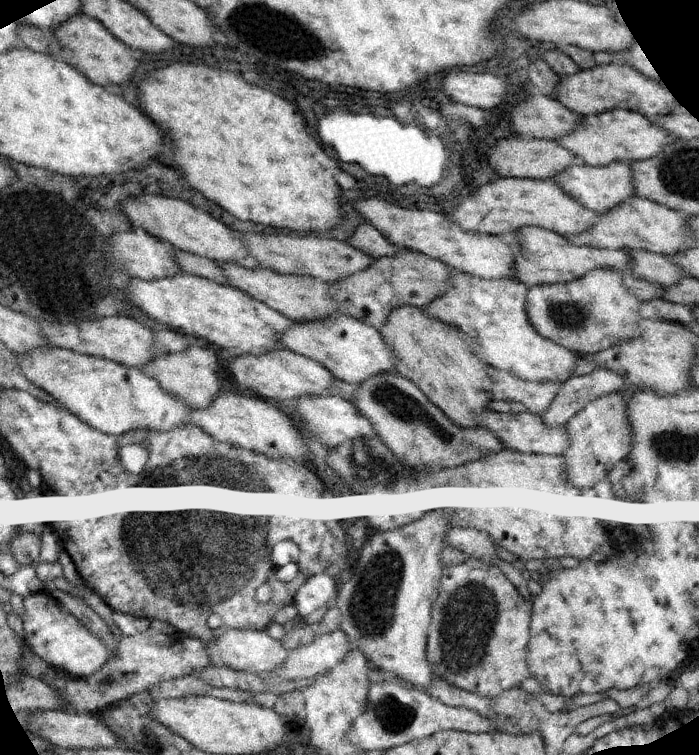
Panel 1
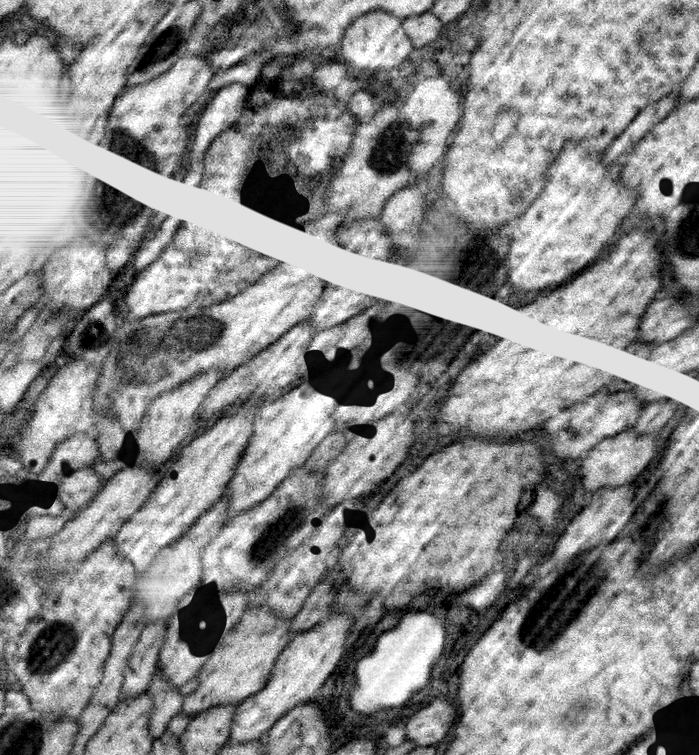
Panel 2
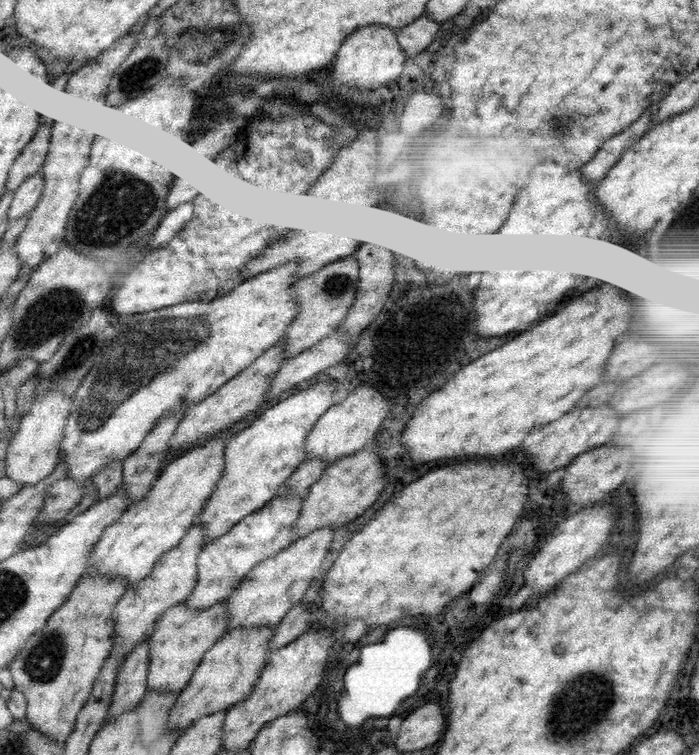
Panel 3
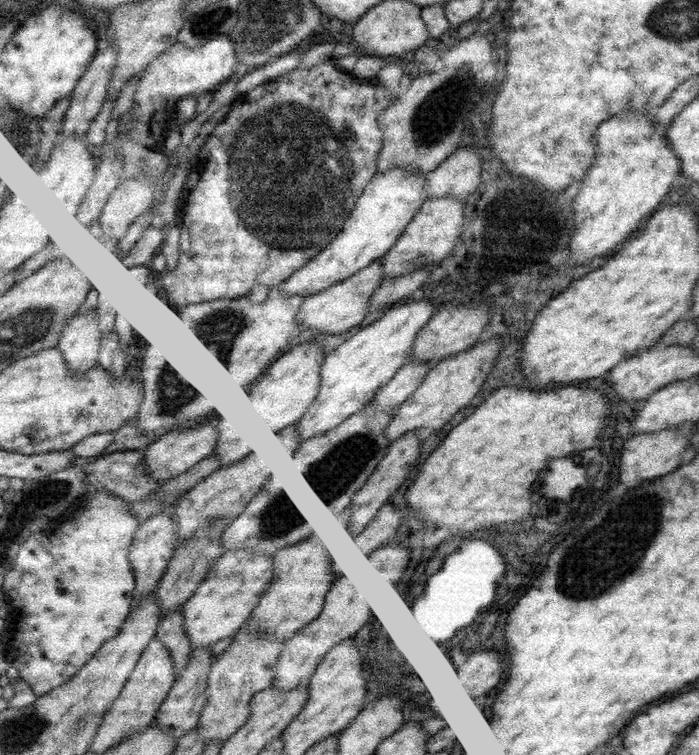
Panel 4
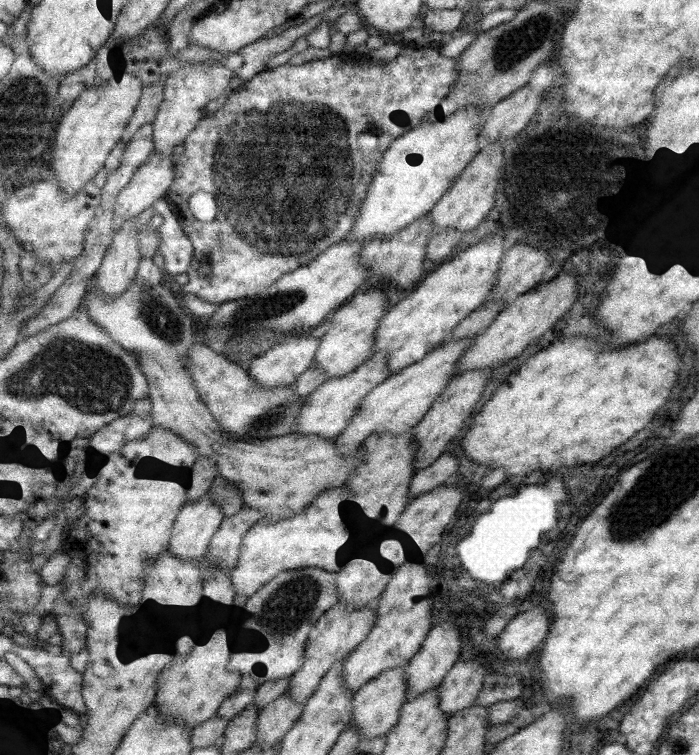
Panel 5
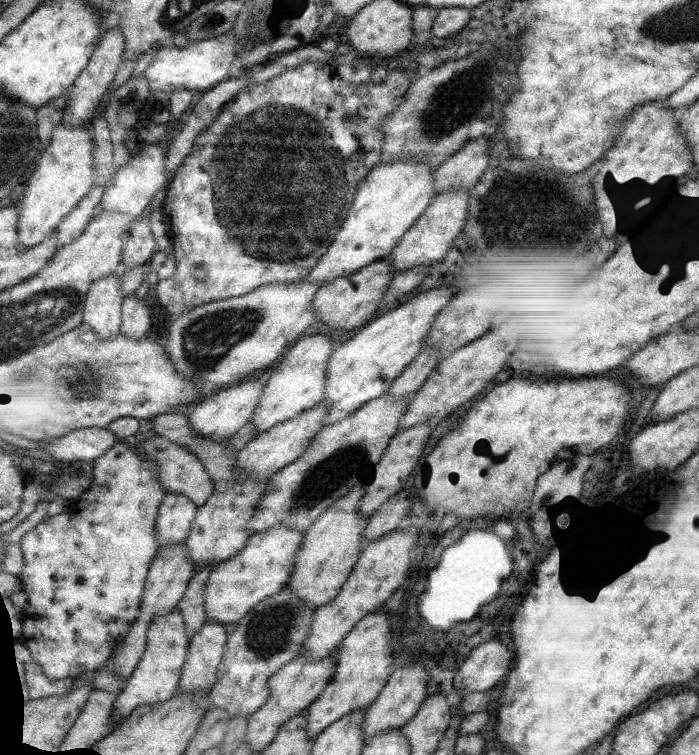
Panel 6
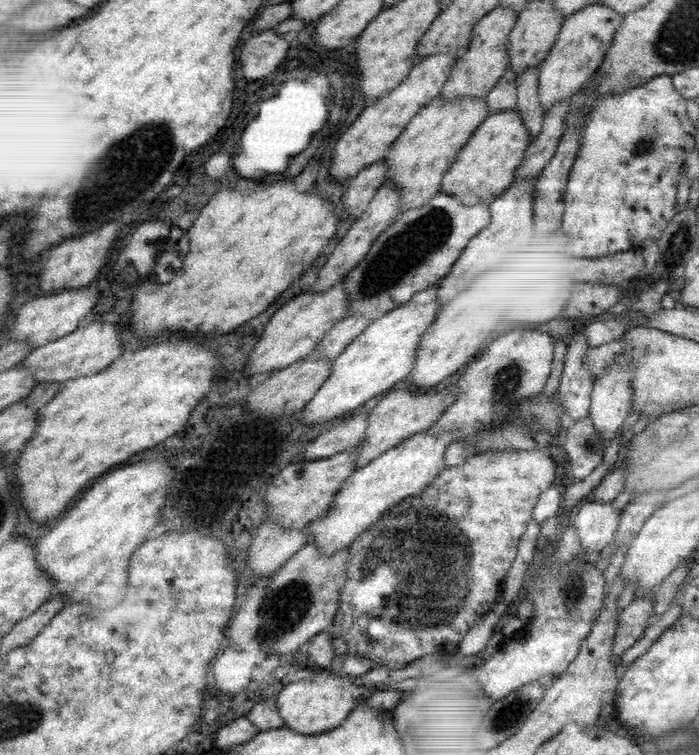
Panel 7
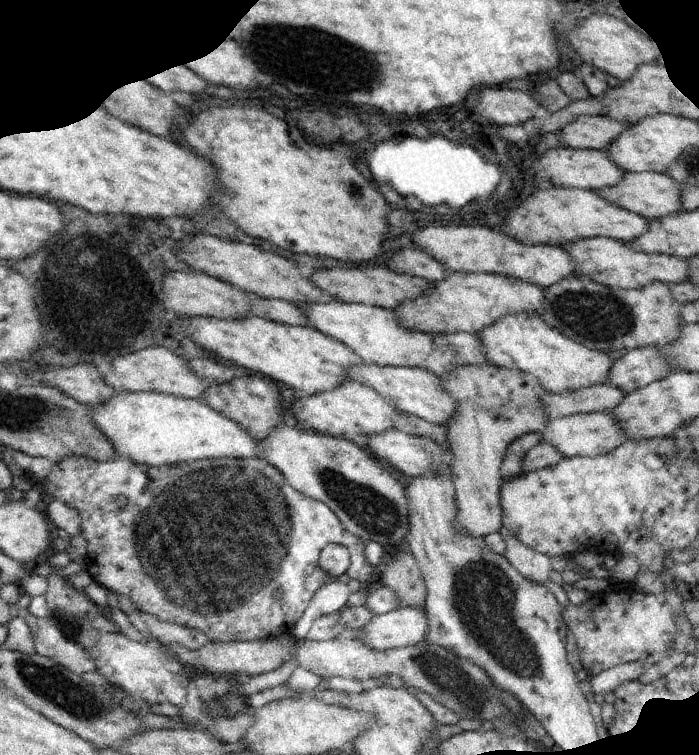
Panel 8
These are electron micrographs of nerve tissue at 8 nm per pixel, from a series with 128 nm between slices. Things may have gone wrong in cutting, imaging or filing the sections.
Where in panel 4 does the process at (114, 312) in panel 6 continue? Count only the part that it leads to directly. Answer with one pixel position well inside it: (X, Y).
(80, 341)

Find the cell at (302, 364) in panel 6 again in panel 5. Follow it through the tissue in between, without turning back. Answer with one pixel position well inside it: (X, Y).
(349, 338)

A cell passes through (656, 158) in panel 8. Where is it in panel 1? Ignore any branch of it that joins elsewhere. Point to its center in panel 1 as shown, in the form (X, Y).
(618, 134)

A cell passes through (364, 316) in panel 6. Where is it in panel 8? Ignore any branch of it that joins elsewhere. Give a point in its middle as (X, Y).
(254, 403)

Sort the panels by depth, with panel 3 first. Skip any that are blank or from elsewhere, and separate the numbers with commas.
3, 2, 7, 4, 6, 8, 5, 1

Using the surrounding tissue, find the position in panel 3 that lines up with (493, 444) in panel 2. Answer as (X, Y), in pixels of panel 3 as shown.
(491, 451)

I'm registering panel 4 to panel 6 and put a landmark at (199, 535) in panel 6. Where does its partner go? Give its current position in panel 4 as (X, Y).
(188, 544)

